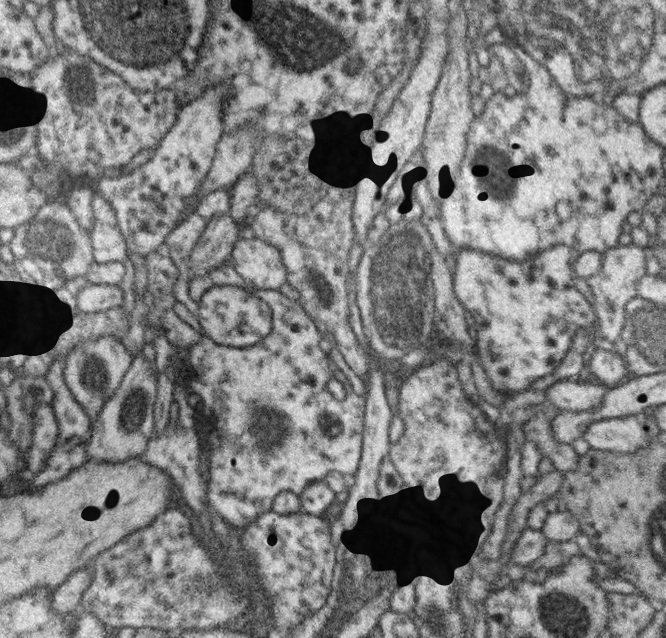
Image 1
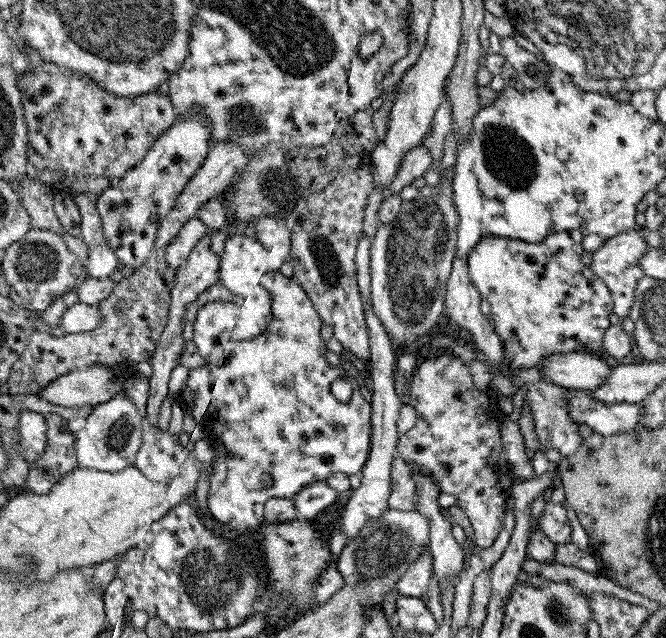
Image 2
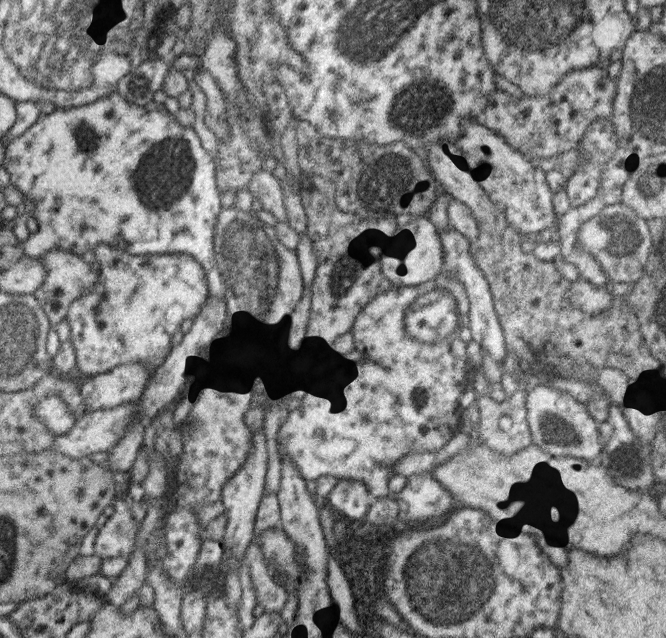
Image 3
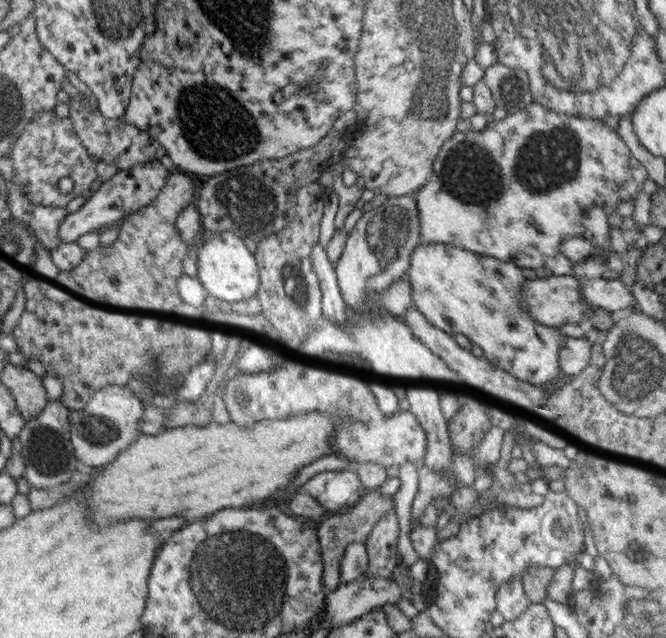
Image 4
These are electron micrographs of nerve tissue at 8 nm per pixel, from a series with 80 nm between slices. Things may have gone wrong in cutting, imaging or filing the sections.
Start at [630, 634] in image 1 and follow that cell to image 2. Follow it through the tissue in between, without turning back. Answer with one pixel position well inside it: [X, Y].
[619, 621]

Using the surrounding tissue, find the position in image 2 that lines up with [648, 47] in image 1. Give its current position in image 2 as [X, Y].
[662, 43]

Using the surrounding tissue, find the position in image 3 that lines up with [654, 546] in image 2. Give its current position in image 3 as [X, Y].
[11, 556]

